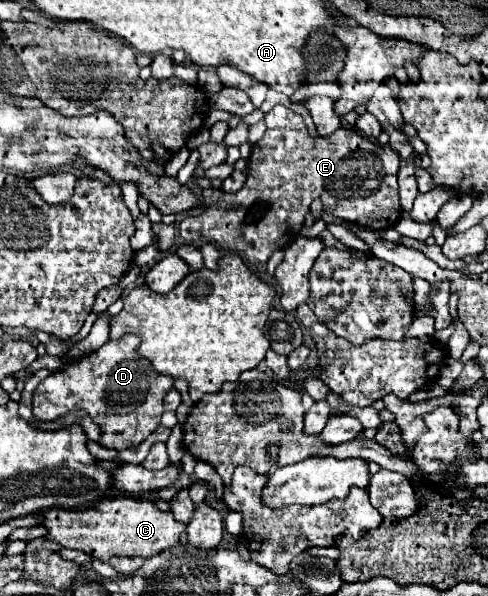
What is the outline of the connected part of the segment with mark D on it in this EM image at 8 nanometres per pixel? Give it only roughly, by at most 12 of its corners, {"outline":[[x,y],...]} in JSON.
{"outline":[[109,340],[33,394],[33,414],[75,408],[125,450],[157,426],[173,378]]}

